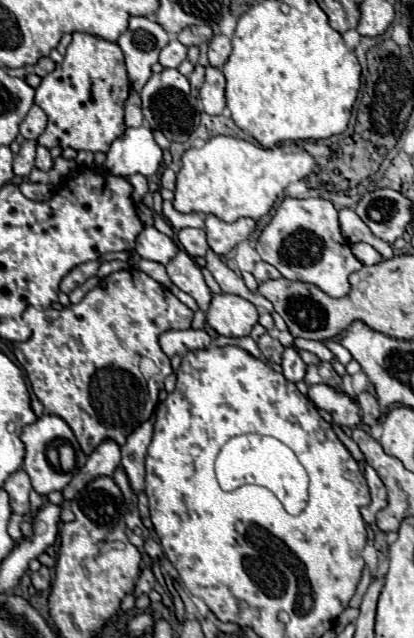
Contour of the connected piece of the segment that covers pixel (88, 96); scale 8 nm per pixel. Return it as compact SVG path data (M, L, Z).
M75 33L67 47L63 63L43 77L35 93L35 103L47 113L47 129L39 137L39 145L71 147L75 151L103 151L107 153L111 141L123 133L123 105L129 97L131 83L127 77L123 51L117 43L89 35Z

